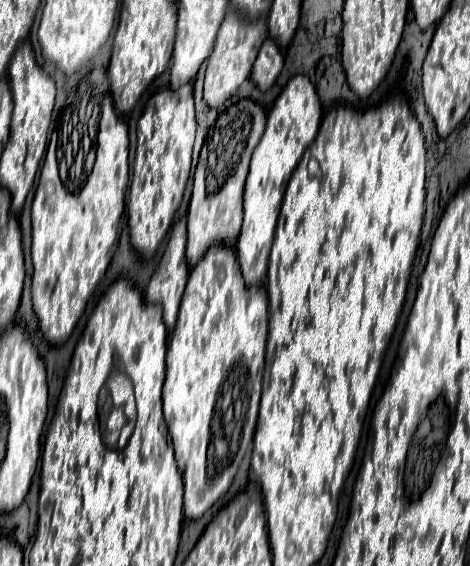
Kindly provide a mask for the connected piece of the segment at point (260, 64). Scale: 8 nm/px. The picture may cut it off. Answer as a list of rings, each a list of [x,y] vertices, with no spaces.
[[[267,39],[257,55],[255,65],[253,65],[251,81],[261,91],[267,91],[275,83],[277,75],[281,73],[281,67],[283,67],[283,55],[279,51],[279,45],[273,39]]]

